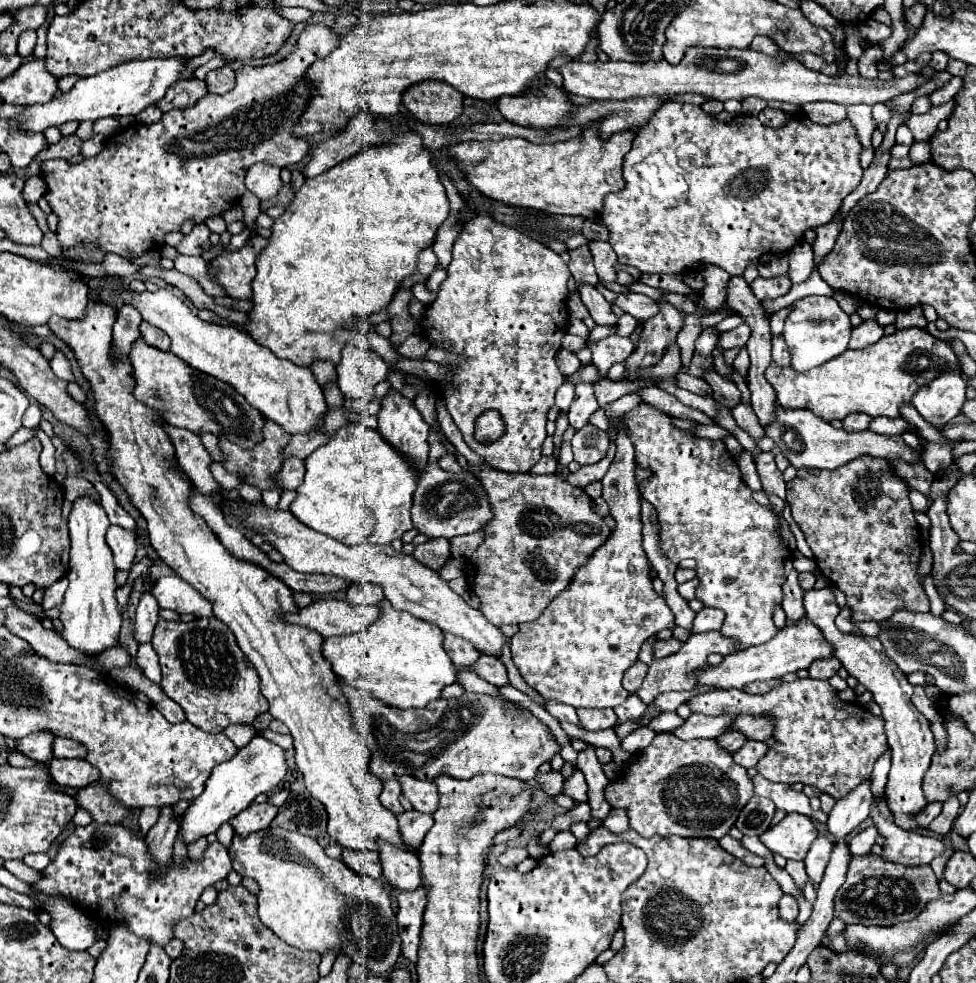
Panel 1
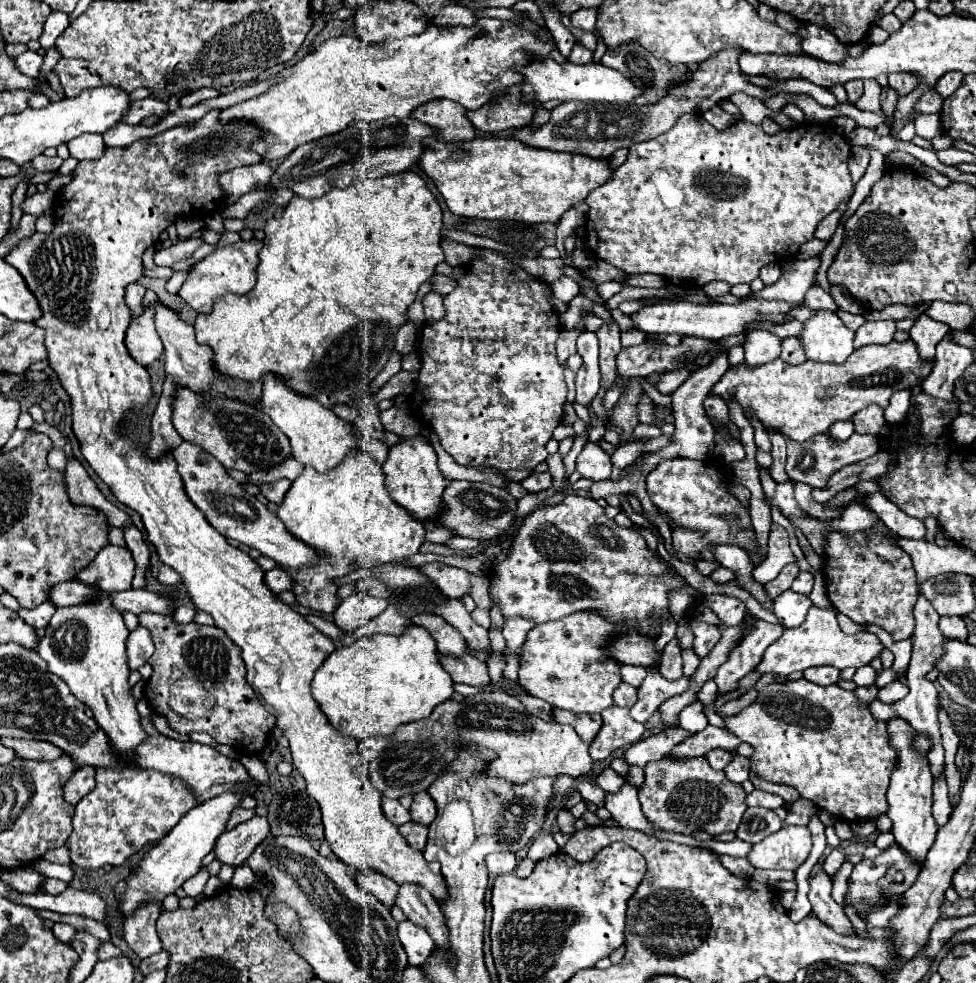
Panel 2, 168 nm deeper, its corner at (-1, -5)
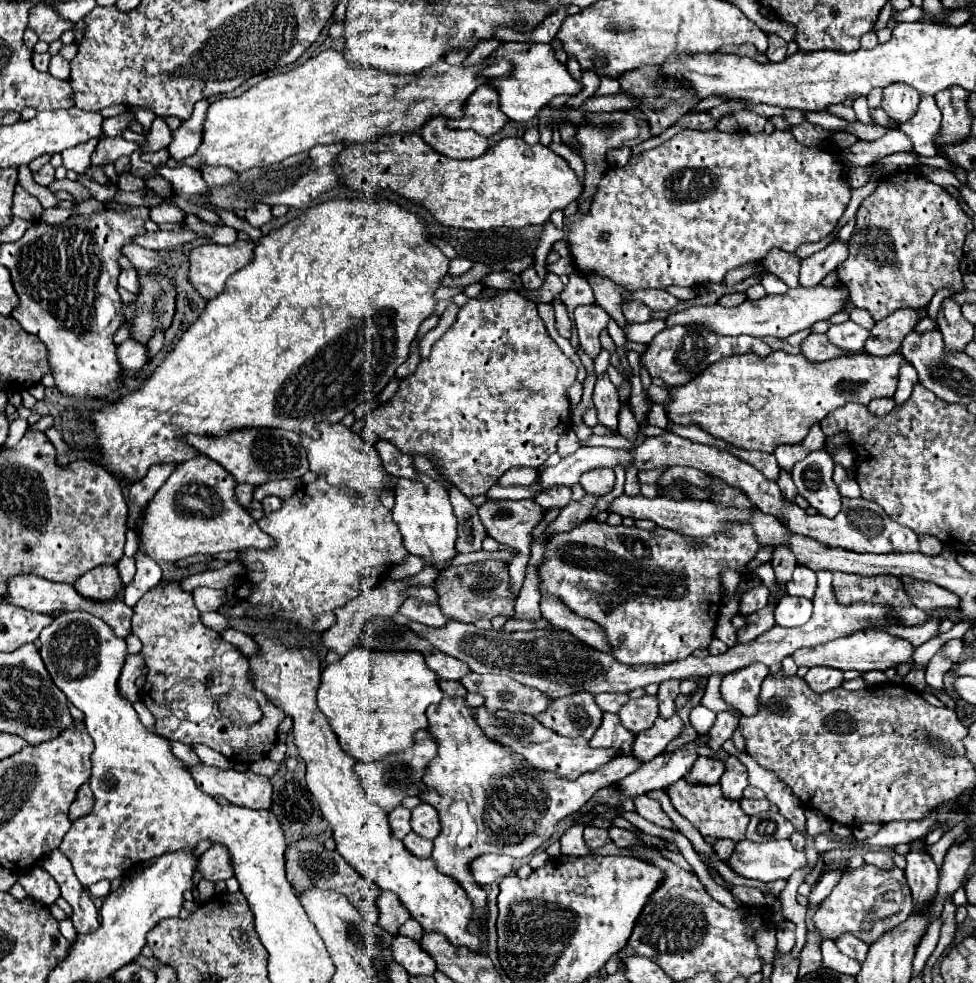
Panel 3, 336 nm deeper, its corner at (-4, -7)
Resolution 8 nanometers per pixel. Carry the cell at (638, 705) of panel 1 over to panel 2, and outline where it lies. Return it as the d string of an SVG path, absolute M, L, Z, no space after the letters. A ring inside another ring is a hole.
M611 706L603 712L603 720L605 720L603 728L599 730L599 734L595 736L589 748L589 754L595 762L609 758L615 750L623 746L635 744L645 732L645 726L637 724L629 716L629 708Z

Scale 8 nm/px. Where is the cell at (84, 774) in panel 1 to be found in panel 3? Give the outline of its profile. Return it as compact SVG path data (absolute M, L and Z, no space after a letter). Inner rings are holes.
M86 782L86 784L82 784L82 786L78 788L78 794L76 794L76 798L74 798L72 806L70 806L70 820L76 820L76 818L80 818L80 816L90 814L92 806L94 806L94 796L92 796L90 784Z

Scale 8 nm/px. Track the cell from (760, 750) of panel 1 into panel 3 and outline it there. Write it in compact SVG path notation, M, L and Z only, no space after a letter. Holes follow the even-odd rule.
M730 756L726 760L726 770L720 778L720 786L726 798L734 798L734 800L742 798L742 790L748 786L748 774L746 774L746 766L738 758Z

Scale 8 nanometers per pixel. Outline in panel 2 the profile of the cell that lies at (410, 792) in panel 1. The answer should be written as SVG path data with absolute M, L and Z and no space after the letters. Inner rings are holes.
M427 792L413 796L413 804L411 804L409 812L411 812L411 820L417 824L429 826L435 820L435 804Z

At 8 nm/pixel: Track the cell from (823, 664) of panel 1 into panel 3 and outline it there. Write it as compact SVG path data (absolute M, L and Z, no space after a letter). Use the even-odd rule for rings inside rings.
M816 666L812 670L808 670L808 674L804 676L804 680L808 682L808 686L814 690L814 692L828 692L832 688L838 688L842 684L842 672L840 670L832 670L832 668L822 668L822 666Z

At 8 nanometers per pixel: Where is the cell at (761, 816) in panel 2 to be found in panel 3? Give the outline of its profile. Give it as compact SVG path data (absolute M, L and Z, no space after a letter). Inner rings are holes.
M768 810L764 814L750 816L746 840L766 842L766 840L776 840L776 838L790 838L792 832L794 832L792 822L788 822L782 814Z

